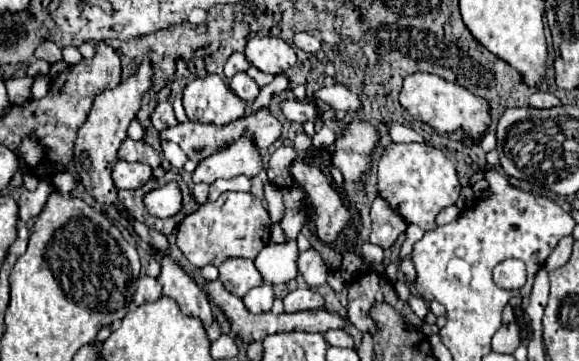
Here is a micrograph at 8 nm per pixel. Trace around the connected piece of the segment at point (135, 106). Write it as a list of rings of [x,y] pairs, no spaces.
[[[141,63],[133,77],[119,83],[113,91],[99,93],[87,121],[83,123],[75,139],[75,171],[79,175],[79,181],[97,203],[111,205],[121,215],[127,215],[127,211],[117,199],[117,187],[111,179],[111,169],[117,163],[117,149],[127,137],[127,127],[141,107],[141,97],[151,87],[151,75],[151,63]]]

